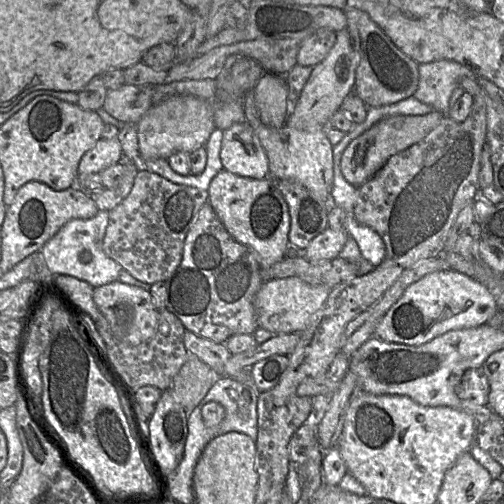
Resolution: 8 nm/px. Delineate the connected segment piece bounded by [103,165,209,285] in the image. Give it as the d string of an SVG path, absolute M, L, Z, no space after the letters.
M141 165L141 168L138 170L138 173L134 179L133 187L128 196L115 208L109 211L109 221L103 241L103 251L108 257L119 263L123 267L123 269L130 273L134 278L140 280L143 283L148 283L152 285L156 282L166 281L169 277L172 276L172 274L177 270L178 266L180 265L185 237L189 229L194 224L202 206L205 203L208 203L208 195L209 193L206 190L201 190L194 186L175 184L156 173L150 172L147 169L142 168Z

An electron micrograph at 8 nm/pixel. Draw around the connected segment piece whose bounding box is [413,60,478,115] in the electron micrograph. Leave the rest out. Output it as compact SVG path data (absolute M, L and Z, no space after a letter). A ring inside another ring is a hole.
M452 60L419 64L418 88L413 94L417 100L447 115L450 98L465 77L478 77L468 66Z

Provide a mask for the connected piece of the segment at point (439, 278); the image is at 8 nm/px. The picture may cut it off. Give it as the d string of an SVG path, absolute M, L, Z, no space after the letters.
M443 270L427 274L411 284L378 323L374 336L386 342L422 345L450 330L487 323L499 310L494 296L475 279Z

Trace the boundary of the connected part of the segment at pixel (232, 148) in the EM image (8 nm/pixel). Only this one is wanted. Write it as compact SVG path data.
M247 121L223 131L220 159L224 169L238 176L254 179L269 176L267 154Z

